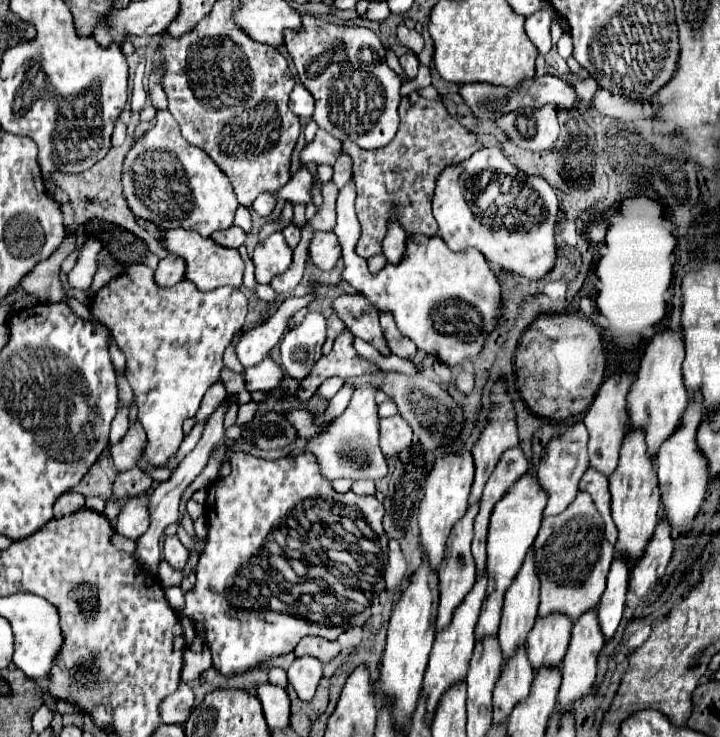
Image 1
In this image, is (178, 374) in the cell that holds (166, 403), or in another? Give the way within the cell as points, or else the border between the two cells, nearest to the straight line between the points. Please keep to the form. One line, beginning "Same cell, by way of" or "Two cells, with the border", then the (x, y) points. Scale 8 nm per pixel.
Same cell, by way of (182, 391)

